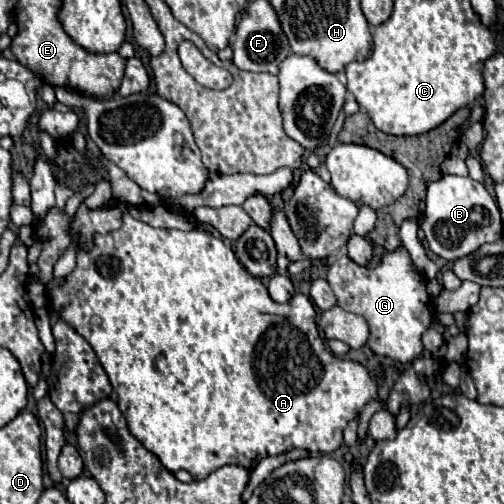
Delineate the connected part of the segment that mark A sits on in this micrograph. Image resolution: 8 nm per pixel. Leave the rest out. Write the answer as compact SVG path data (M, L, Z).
M128 212L122 214L122 226L108 234L94 234L92 236L92 248L78 250L76 268L72 274L66 276L64 284L52 290L52 304L60 312L62 320L66 320L78 334L82 334L90 346L94 348L100 364L104 366L110 384L118 396L118 408L122 410L130 432L150 450L154 452L160 462L168 470L188 470L194 478L206 478L210 472L226 466L226 464L238 464L248 470L256 468L258 462L266 456L276 456L280 452L292 450L292 448L306 448L314 454L332 454L342 444L342 430L348 422L352 422L360 410L374 398L378 398L380 384L384 380L384 366L378 366L374 374L358 362L342 360L334 356L326 346L324 340L318 334L316 328L316 312L308 296L296 294L290 302L278 304L268 296L266 286L250 276L246 268L238 262L234 250L226 246L220 238L214 238L212 234L204 230L164 230L164 228L152 228L146 222L136 220Z

